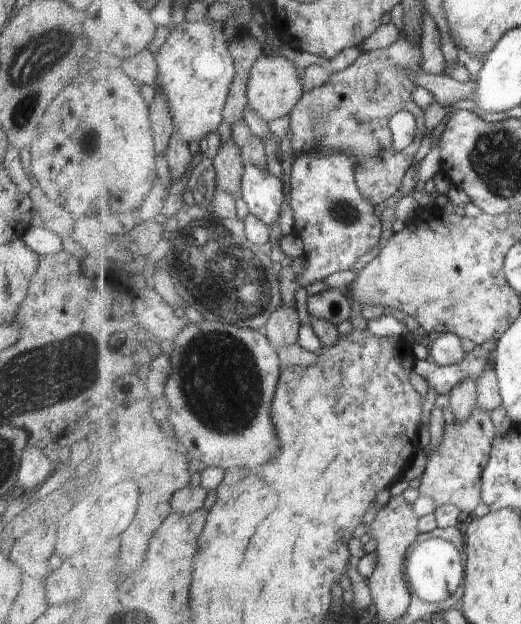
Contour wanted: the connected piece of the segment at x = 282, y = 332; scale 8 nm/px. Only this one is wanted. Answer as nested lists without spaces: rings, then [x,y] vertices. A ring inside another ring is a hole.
[[[286,302],[272,314],[265,330],[271,342],[279,349],[284,346],[299,344],[299,334],[303,325],[300,323],[298,310]]]

